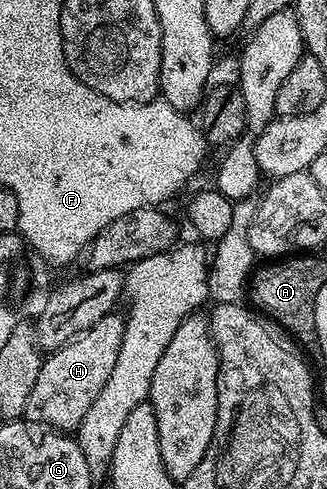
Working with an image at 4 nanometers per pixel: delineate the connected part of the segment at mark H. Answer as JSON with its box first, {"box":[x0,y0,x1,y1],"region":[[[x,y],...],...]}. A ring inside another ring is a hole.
{"box":[25,313,126,430],"region":[[[108,313],[96,326],[69,340],[62,348],[55,348],[43,359],[36,386],[28,397],[25,415],[29,419],[48,422],[59,430],[78,430],[83,427],[86,417],[95,411],[95,404],[104,390],[112,370],[116,367],[121,342],[125,336],[126,321],[119,313]]]}

